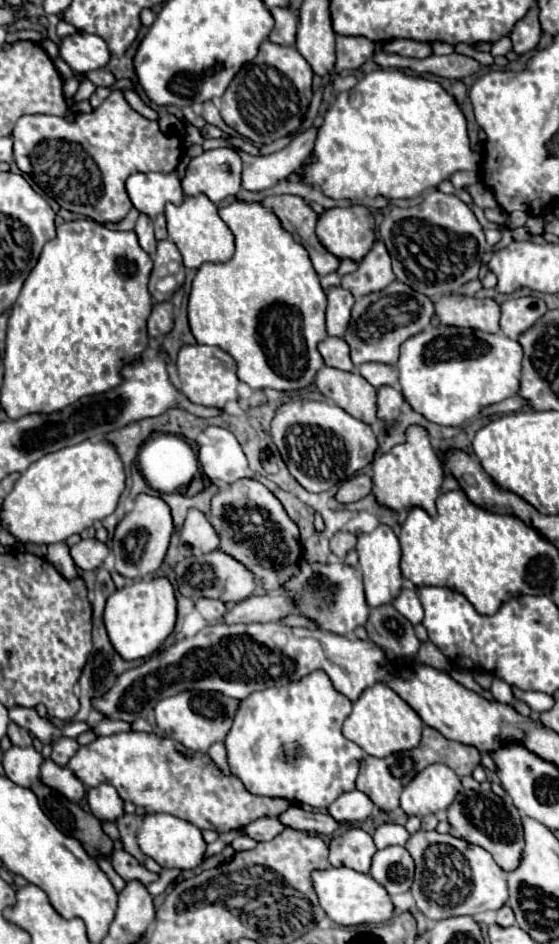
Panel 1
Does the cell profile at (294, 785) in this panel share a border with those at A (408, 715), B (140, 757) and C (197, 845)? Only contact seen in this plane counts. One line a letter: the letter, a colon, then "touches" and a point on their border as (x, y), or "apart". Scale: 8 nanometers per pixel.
A: touches (348, 738)
B: touches (259, 795)
C: apart

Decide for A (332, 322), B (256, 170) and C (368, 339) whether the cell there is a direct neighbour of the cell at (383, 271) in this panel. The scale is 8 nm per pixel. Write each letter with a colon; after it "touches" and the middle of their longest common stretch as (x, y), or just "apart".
A: touches (348, 291)
B: apart
C: touches (376, 290)

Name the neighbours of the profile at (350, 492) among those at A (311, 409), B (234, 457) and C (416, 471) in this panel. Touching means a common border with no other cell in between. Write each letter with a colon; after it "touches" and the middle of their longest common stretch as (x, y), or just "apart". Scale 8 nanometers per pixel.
A: touches (349, 478)
B: apart
C: touches (372, 484)

